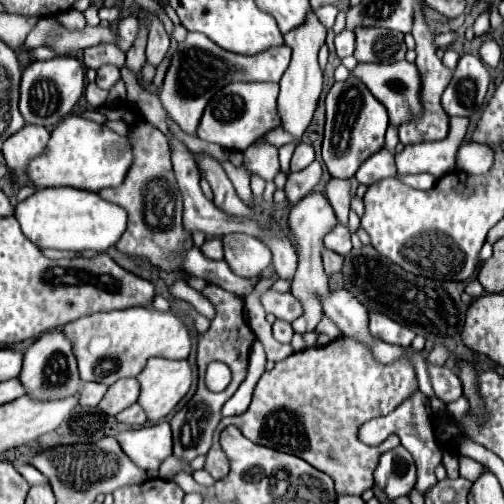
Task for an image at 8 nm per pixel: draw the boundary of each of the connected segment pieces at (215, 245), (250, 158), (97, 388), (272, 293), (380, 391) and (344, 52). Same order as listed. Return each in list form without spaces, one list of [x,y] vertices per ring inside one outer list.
[[[211,238],[211,240],[207,240],[207,242],[201,246],[201,250],[203,250],[203,254],[213,256],[215,260],[221,260],[221,258],[223,258],[223,242],[221,242],[221,238]]]
[[[255,142],[243,152],[243,166],[249,174],[259,174],[265,180],[275,180],[279,174],[277,148],[267,142]]]
[[[85,382],[79,394],[79,404],[81,406],[97,406],[101,402],[101,398],[105,396],[107,386],[101,382]]]
[[[269,288],[261,294],[259,300],[265,306],[265,312],[271,312],[271,314],[275,314],[275,318],[281,318],[287,322],[293,322],[295,318],[299,318],[303,314],[303,304],[291,292],[281,294],[281,292]]]
[[[341,336],[333,342],[329,342],[327,346],[305,348],[301,352],[291,354],[289,358],[277,362],[271,372],[265,372],[261,376],[261,380],[257,382],[255,392],[253,392],[253,402],[243,414],[223,418],[219,422],[219,426],[215,428],[215,434],[213,434],[213,446],[205,460],[205,470],[215,480],[221,480],[223,476],[227,476],[229,468],[227,468],[227,458],[223,456],[223,450],[219,448],[219,434],[225,426],[233,424],[251,442],[263,444],[267,448],[273,448],[273,450],[279,450],[285,454],[295,454],[295,456],[303,458],[305,462],[309,462],[311,466],[315,466],[317,470],[329,474],[341,496],[345,496],[345,494],[361,496],[365,490],[373,488],[373,470],[375,470],[381,454],[399,446],[399,436],[391,434],[379,446],[367,446],[357,438],[357,432],[371,418],[391,414],[401,402],[405,402],[419,390],[415,366],[409,358],[413,352],[415,350],[409,346],[407,354],[403,358],[399,358],[391,364],[381,364],[379,360],[375,360],[375,356],[367,344],[363,344],[351,336]]]
[[[343,30],[339,36],[335,36],[335,48],[339,58],[351,56],[355,50],[355,34],[351,30]]]

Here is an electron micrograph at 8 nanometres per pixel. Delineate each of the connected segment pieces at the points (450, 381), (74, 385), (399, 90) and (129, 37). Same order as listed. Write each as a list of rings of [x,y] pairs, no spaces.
[[[425,356],[425,364],[427,364],[431,386],[433,386],[435,396],[439,400],[443,400],[445,404],[449,404],[449,402],[457,400],[463,394],[461,380],[459,380],[459,376],[451,368],[447,368],[447,366],[435,366],[435,364],[431,364],[427,360],[427,356]]]
[[[49,330],[33,342],[33,346],[25,352],[19,380],[23,380],[27,394],[33,396],[35,400],[57,400],[57,398],[79,392],[83,382],[77,374],[77,360],[73,354],[73,344],[63,330]]]
[[[403,60],[399,64],[357,64],[355,70],[351,72],[363,84],[375,94],[375,98],[387,108],[389,112],[389,124],[399,128],[407,120],[419,116],[423,112],[423,102],[421,102],[421,76],[415,64]]]
[[[127,16],[127,18],[121,18],[119,20],[119,26],[117,26],[117,42],[119,42],[119,48],[123,52],[127,52],[135,40],[135,32],[137,32],[139,24],[137,24],[137,18],[135,16]]]

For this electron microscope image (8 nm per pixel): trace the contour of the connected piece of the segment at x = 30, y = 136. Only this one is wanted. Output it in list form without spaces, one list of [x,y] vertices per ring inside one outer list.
[[[27,124],[15,136],[7,138],[3,144],[3,156],[7,168],[11,168],[13,172],[25,172],[29,162],[35,156],[43,154],[47,142],[49,142],[49,132],[45,128],[35,128]]]

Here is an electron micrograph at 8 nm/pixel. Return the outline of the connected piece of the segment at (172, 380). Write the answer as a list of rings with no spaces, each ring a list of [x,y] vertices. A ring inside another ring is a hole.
[[[155,356],[137,376],[141,384],[139,404],[147,412],[149,424],[165,418],[189,392],[193,372],[187,360],[169,360]]]

